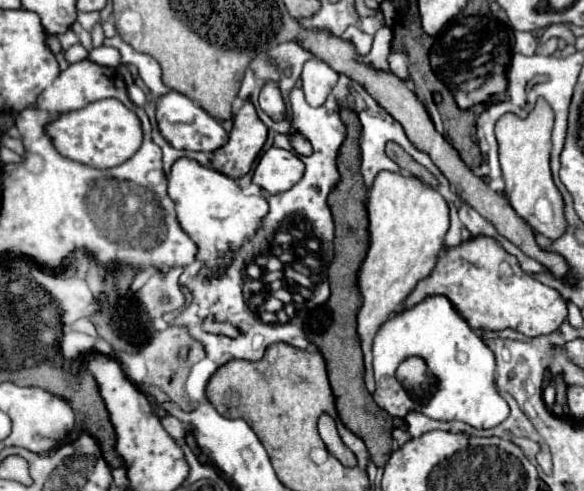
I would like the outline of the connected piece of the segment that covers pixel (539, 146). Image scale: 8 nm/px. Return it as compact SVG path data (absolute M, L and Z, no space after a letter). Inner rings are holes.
M539 98L535 108L529 112L525 120L515 114L505 114L495 124L495 138L499 144L499 162L505 180L505 196L509 204L521 216L533 232L547 236L549 240L557 240L565 232L565 216L563 216L563 198L553 184L549 154L551 154L551 130L553 130L553 110L551 106Z

